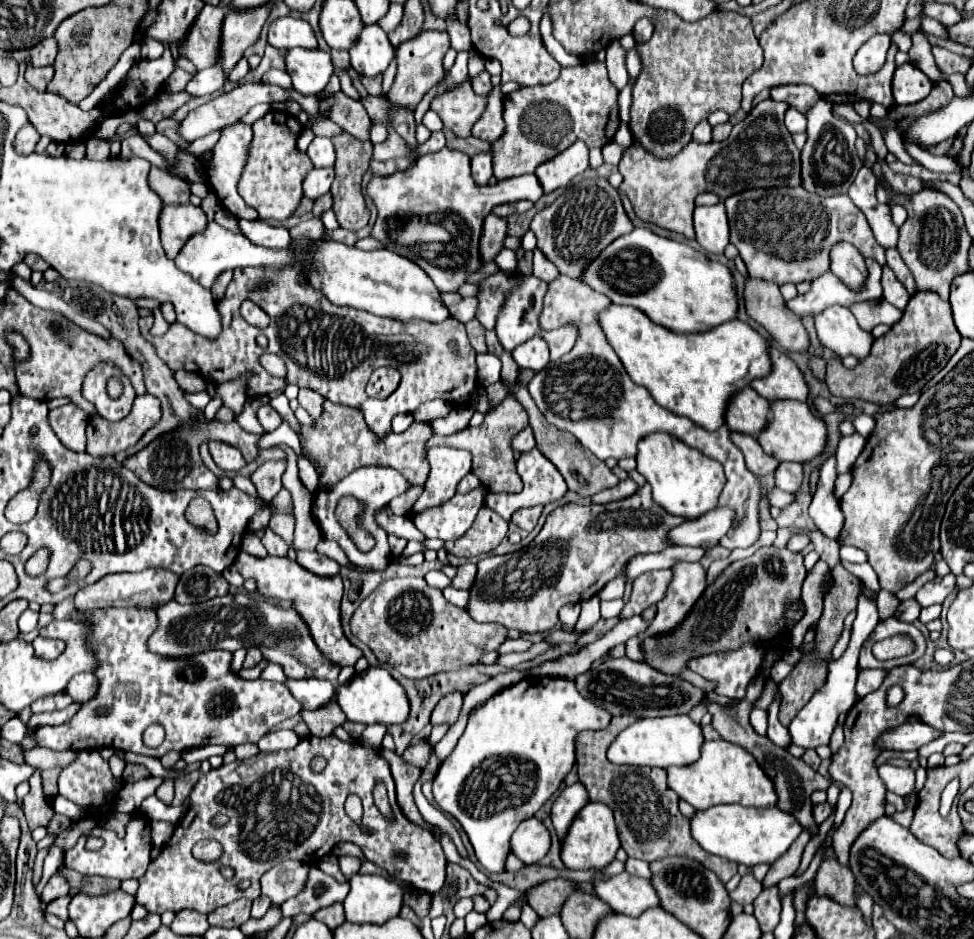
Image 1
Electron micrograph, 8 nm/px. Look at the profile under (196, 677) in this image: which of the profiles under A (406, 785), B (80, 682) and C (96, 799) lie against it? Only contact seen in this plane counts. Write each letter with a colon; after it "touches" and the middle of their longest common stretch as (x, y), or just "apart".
A: apart
B: touches (96, 691)
C: touches (87, 748)

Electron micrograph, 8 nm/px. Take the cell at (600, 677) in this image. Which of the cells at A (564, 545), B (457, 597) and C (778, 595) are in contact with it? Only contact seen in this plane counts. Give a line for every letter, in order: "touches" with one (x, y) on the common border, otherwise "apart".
A: apart
B: apart
C: touches (659, 670)

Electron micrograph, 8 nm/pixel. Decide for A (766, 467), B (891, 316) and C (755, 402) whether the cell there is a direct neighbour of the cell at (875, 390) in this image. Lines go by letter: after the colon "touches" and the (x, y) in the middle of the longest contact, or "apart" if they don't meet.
A: apart
B: touches (897, 321)
C: apart

